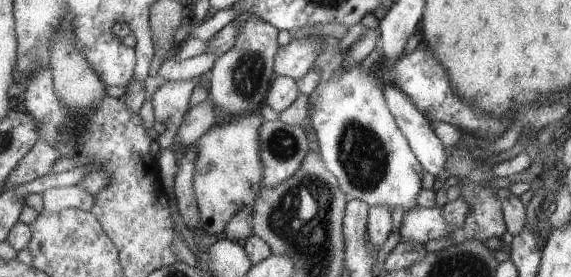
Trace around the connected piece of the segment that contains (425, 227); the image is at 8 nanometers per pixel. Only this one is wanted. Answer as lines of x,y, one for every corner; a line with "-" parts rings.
415,207
403,214
399,228
399,242
417,241
424,245
429,240
446,237
449,235
448,230
449,225
442,207

